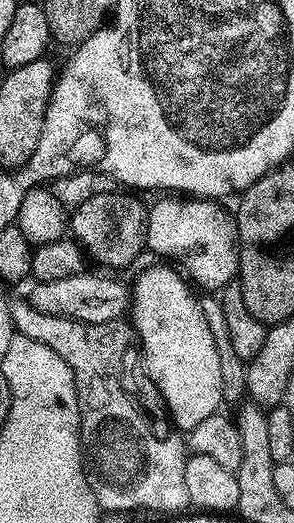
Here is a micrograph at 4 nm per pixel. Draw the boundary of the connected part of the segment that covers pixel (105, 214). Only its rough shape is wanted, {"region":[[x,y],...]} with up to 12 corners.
{"region":[[130,191],[87,197],[73,240],[122,269],[146,249],[148,205]]}

